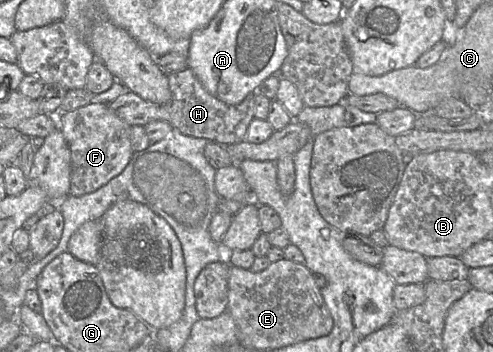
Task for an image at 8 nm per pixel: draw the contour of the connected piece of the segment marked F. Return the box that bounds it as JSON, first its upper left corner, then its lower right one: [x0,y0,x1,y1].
[55,103,134,196]

